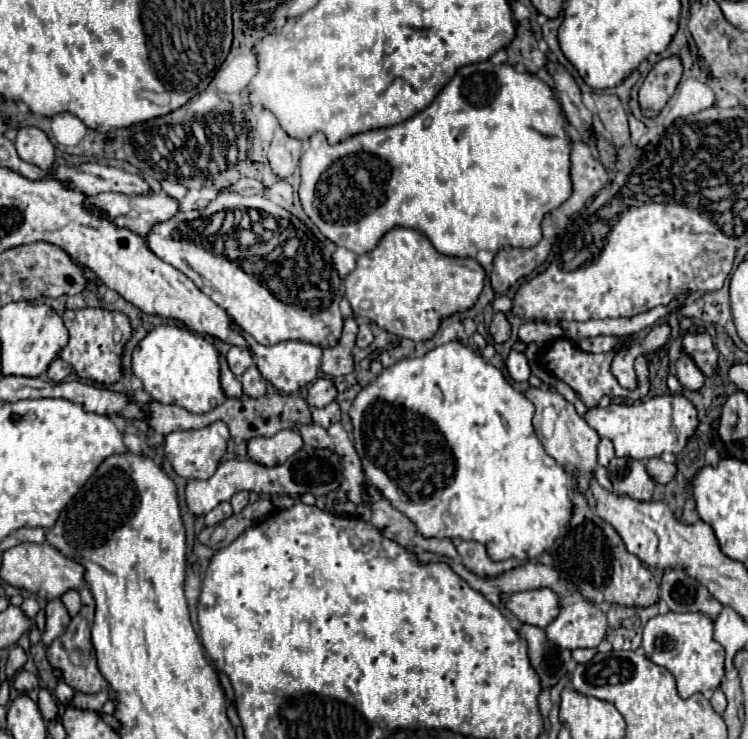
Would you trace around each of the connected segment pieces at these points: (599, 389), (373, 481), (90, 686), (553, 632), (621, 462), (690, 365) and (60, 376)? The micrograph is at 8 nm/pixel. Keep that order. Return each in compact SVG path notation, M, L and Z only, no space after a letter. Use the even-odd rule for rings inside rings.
M558 338L554 342L548 344L548 348L544 350L544 366L550 374L554 374L558 380L566 382L572 390L576 390L582 398L582 402L588 408L596 408L602 396L610 396L610 398L628 398L628 400L642 400L648 390L650 390L650 382L642 382L642 386L638 386L636 390L626 390L618 384L618 380L614 378L614 374L610 372L610 364L616 356L616 352L622 346L616 346L610 352L602 352L602 354L592 354L592 352L582 352L578 346L574 346L568 338Z
M456 340L448 342L444 346L436 346L424 358L400 360L394 366L386 368L372 384L368 384L366 388L360 390L360 394L356 396L356 400L352 402L352 408L350 408L350 420L354 426L354 448L362 460L366 482L372 488L376 488L382 494L382 498L386 498L410 522L414 522L418 534L422 534L424 538L474 540L474 542L480 542L482 546L486 546L488 556L496 562L510 560L510 558L516 558L522 562L536 560L542 552L552 548L554 540L560 536L560 530L570 524L572 514L574 514L574 504L572 504L570 488L568 488L568 474L552 456L546 454L542 442L536 436L532 418L534 418L534 404L522 392L514 390L498 368L484 362L476 350L470 350L468 346L464 346ZM400 448L404 448L404 456L408 454L408 460L398 466L400 456L402 456Z
M82 606L82 610L72 618L70 626L66 628L66 632L62 636L58 636L48 646L48 662L54 668L60 668L62 670L64 682L68 686L72 686L74 690L84 692L84 694L98 694L98 692L102 692L108 686L106 680L104 680L104 676L98 670L98 664L96 664L96 654L94 654L94 646L92 646L92 638L90 638L92 622L94 622L92 608Z
M588 600L562 606L558 618L546 626L550 642L562 650L596 648L606 636L606 614Z
M614 456L608 464L608 478L616 494L630 496L634 500L650 500L656 482L648 476L646 464L636 458Z
M682 354L676 362L676 376L680 384L688 390L698 390L704 384L704 374L700 368L694 364L694 360L688 354Z
M56 358L56 360L50 364L46 376L48 376L48 380L52 380L52 382L58 384L58 382L62 382L70 372L72 372L72 366L66 364L62 358Z

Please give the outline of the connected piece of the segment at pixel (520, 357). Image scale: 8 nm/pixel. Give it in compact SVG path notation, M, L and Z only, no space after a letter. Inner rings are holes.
M512 350L512 352L508 354L508 358L506 358L506 368L508 368L510 376L512 376L514 380L518 380L518 382L528 380L530 374L532 374L524 352L518 352L518 350Z

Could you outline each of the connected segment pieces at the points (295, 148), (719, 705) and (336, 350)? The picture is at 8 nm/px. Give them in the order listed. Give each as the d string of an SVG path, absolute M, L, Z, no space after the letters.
M282 128L274 132L274 140L268 150L268 160L278 178L288 178L298 162L300 162L300 152L302 152L302 142L298 138L288 136Z
M716 688L716 690L712 692L710 704L712 704L712 708L714 708L718 714L724 712L724 708L726 708L726 696L724 696L724 692L722 692L720 688Z
M346 318L338 342L334 346L324 348L322 366L320 366L324 374L328 374L328 376L340 376L340 374L348 374L348 372L354 370L352 348L354 348L356 332L358 332L358 326L356 326L354 318Z

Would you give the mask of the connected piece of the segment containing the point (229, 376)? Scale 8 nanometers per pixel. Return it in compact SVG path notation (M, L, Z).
M222 358L222 362L220 362L220 366L222 366L222 388L224 388L226 396L240 398L240 396L242 396L240 382L238 382L238 378L228 370L228 364L226 364L226 360L224 360L224 358Z

